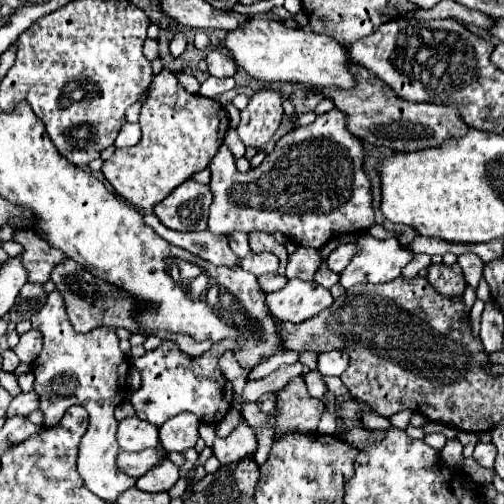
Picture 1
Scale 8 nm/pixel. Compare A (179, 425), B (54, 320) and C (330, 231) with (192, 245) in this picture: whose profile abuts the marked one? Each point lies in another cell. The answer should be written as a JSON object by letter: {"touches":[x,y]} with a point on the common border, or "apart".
{"A":"apart","B":"apart","C":{"touches":[216,233]}}

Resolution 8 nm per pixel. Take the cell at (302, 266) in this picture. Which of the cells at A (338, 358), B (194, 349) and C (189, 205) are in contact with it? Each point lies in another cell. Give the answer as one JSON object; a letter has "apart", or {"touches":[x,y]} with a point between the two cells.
{"A":"apart","B":"apart","C":"apart"}

